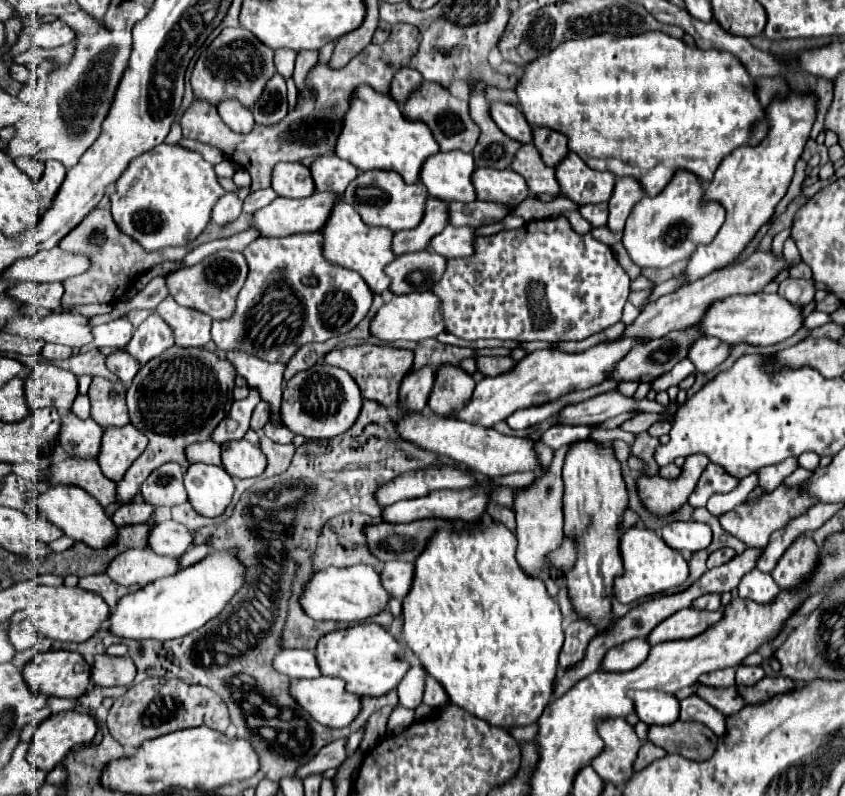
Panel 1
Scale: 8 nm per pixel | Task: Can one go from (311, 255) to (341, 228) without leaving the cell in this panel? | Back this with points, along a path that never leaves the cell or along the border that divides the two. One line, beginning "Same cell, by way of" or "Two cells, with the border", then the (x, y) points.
Two cells, with the border (319, 231), (323, 237), (323, 256), (331, 264), (358, 272), (363, 277), (364, 283), (367, 283), (368, 287), (375, 294)

